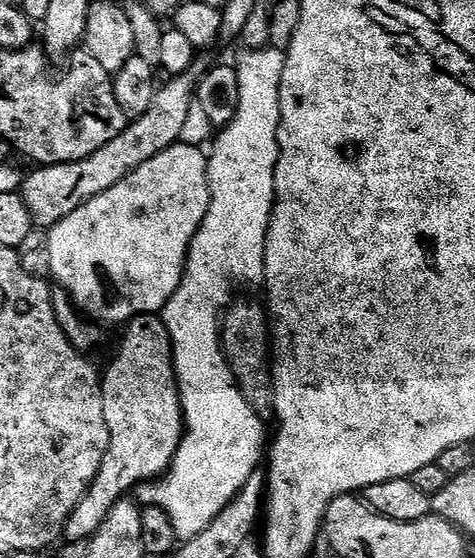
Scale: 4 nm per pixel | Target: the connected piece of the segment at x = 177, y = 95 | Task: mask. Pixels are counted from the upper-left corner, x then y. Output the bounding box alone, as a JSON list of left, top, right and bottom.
[22,71,197,231]

